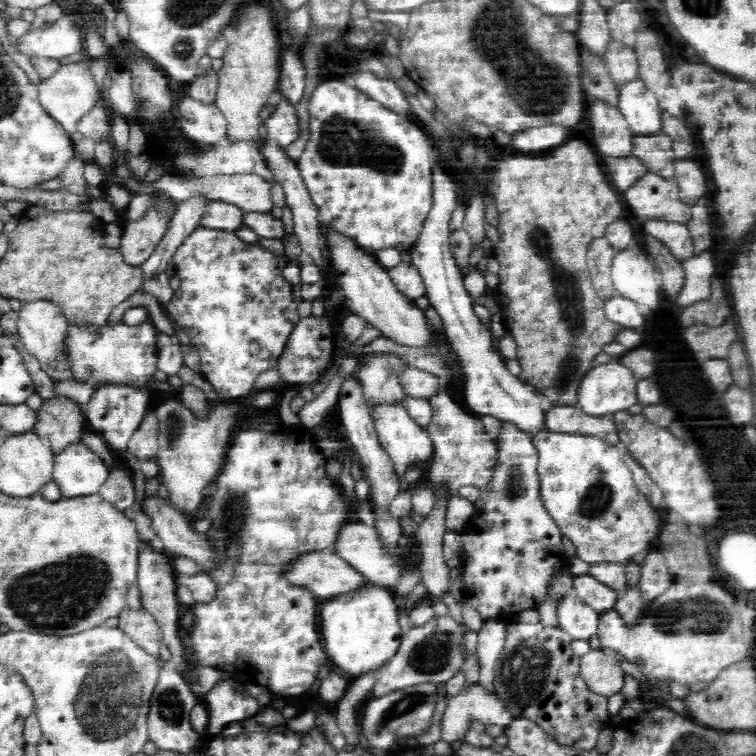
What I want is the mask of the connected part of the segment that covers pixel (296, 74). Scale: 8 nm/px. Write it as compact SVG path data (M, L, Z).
M281 46L281 72L277 89L287 98L292 106L298 106L302 100L302 94L306 90L305 68L298 55L289 50L290 46Z

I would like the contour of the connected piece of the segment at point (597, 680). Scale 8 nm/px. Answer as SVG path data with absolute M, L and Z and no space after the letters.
M591 649L579 657L579 671L589 687L604 696L618 694L623 686L625 673L605 649Z

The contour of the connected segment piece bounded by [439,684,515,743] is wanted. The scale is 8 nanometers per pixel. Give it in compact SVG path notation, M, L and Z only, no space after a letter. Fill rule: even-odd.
M476 684L471 691L461 691L447 704L439 740L451 743L463 739L462 732L466 730L470 714L485 726L494 725L502 730L506 730L515 720L497 696L486 693Z

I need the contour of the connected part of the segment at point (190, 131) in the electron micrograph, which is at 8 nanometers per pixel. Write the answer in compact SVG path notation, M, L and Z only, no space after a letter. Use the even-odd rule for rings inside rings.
M188 94L176 101L176 116L182 134L196 144L220 142L227 136L226 117L215 102L202 102Z

